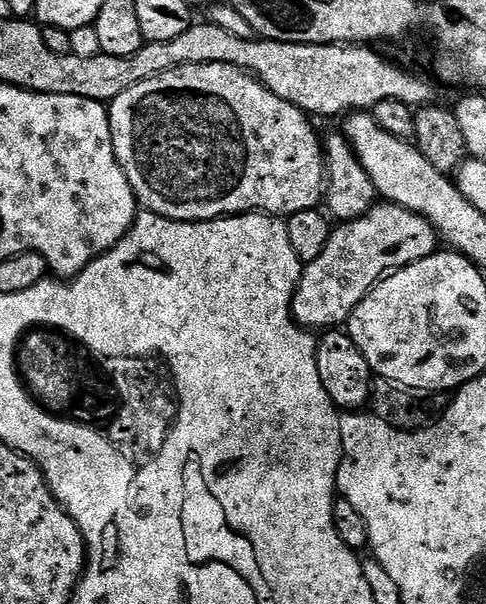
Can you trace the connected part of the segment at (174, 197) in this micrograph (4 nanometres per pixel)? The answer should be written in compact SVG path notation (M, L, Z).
M190 64L167 70L150 80L142 80L142 84L126 88L122 96L111 102L108 106L108 119L118 164L122 164L136 193L136 201L145 211L161 214L164 218L173 218L175 222L210 222L213 218L257 212L287 216L294 212L315 210L325 201L324 148L321 135L316 135L316 130L312 127L313 119L294 104L274 96L274 92L267 90L252 74L234 64Z

